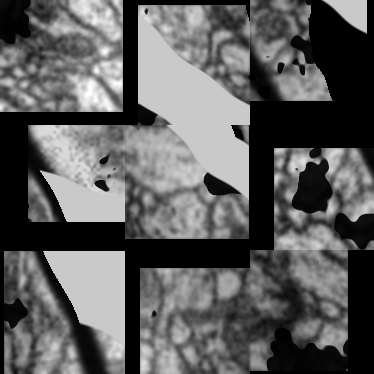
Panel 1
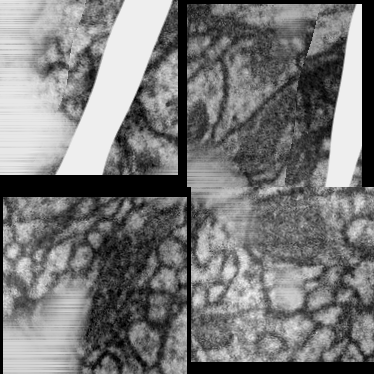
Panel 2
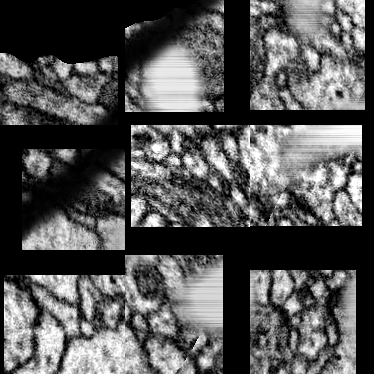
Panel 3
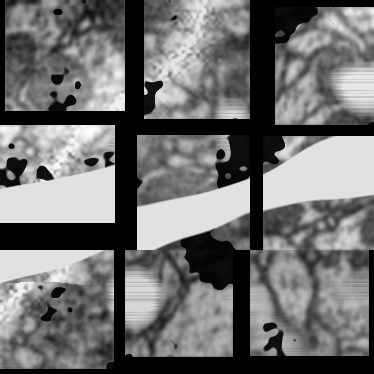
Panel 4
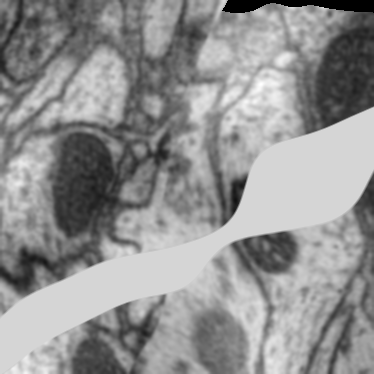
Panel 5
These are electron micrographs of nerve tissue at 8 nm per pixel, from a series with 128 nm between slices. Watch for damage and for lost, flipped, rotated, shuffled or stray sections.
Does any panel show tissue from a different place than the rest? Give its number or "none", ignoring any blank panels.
5

